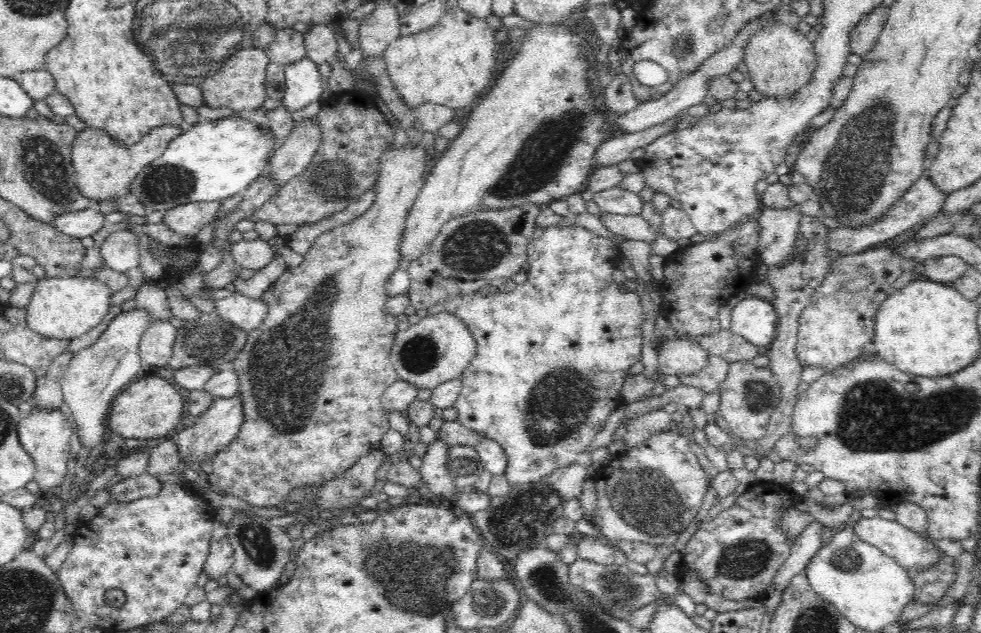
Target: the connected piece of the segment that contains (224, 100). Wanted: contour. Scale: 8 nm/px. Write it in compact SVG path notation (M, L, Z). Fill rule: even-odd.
M244 47L231 54L224 66L212 77L201 81L200 87L204 95L206 106L218 108L229 106L237 111L254 110L263 106L267 98L266 92L266 70L270 62L267 49L258 47Z

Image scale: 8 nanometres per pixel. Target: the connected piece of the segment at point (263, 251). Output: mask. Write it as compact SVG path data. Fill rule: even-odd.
M244 240L231 242L229 247L230 255L238 268L248 268L258 271L271 262L275 251L269 242L257 240Z

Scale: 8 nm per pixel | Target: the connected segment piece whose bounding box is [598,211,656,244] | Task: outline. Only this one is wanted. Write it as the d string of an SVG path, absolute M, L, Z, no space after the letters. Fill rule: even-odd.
M602 211L598 218L600 223L612 235L624 235L628 239L642 240L647 244L655 239L656 233L646 224L641 216L622 216Z

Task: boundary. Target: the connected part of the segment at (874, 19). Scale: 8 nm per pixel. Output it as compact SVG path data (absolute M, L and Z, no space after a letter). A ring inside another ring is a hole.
M881 5L860 20L860 24L850 34L852 35L850 47L852 47L853 53L864 57L876 46L879 34L884 30L888 15L889 8Z

